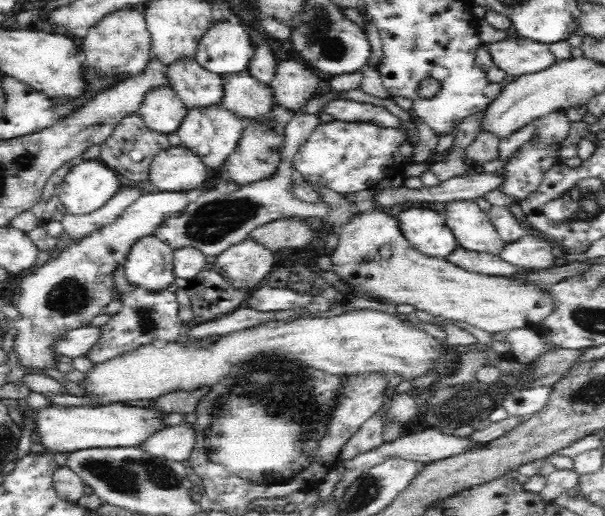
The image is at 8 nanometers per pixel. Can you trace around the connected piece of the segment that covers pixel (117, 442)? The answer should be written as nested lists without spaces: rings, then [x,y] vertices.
[[[108,404],[107,406],[96,405],[94,408],[88,406],[46,406],[36,412],[37,422],[36,430],[41,436],[41,443],[52,454],[70,452],[74,453],[80,450],[91,450],[94,448],[115,448],[138,446],[140,441],[144,441],[146,436],[160,430],[160,421],[163,415],[160,415],[150,408],[145,410],[140,406],[128,406],[126,404]]]

